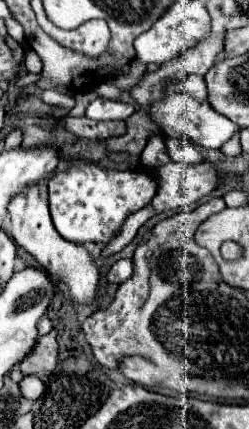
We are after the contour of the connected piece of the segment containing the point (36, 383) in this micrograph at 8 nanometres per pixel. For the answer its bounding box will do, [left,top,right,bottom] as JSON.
[19,376,45,400]

